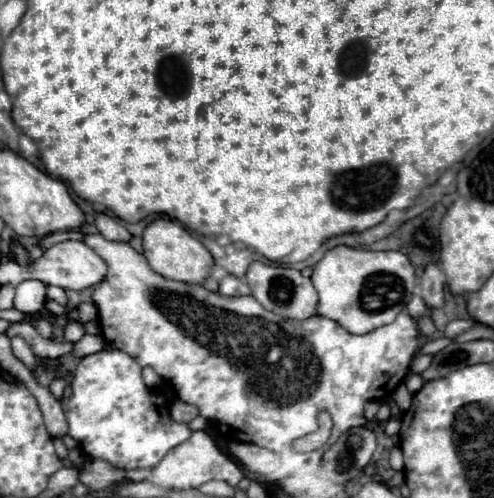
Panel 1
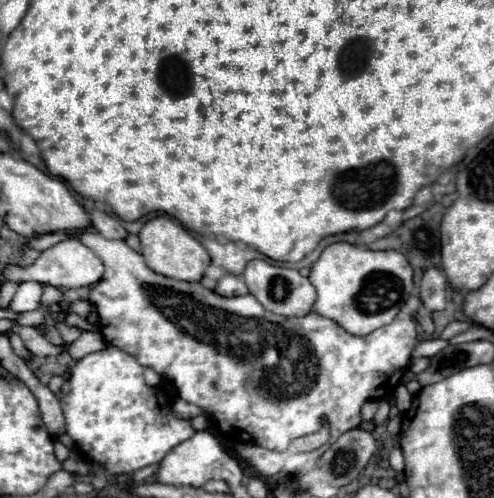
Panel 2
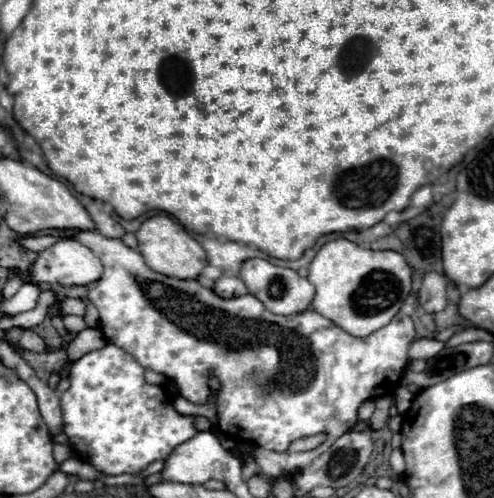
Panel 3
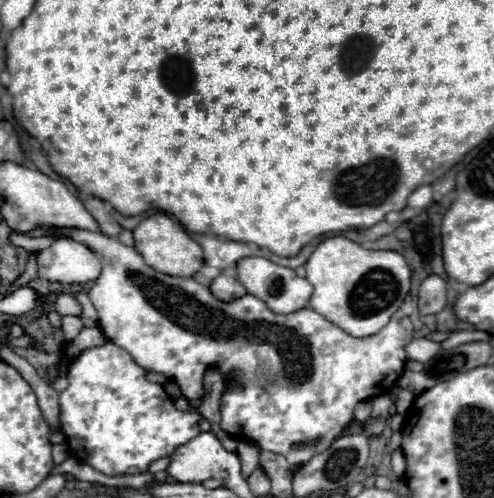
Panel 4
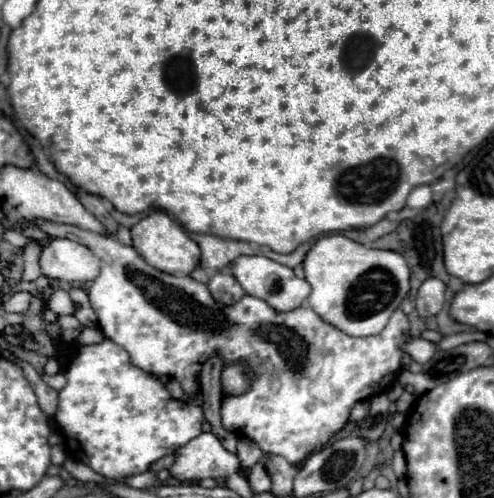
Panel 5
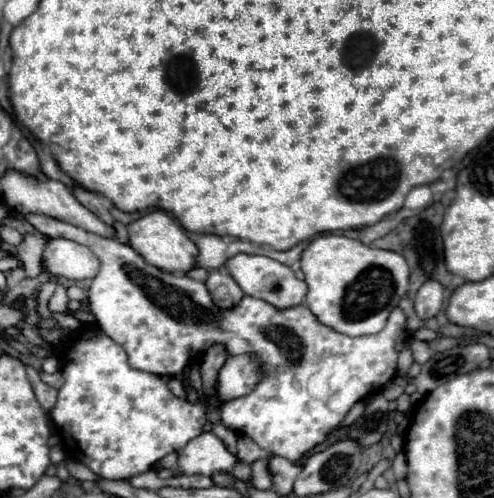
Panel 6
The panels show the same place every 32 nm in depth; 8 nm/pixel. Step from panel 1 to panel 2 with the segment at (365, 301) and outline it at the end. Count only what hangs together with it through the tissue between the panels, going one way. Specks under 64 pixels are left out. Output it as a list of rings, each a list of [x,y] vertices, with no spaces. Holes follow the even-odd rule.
[[[346,242],[328,246],[308,276],[318,292],[316,312],[338,322],[346,332],[366,336],[390,324],[414,288],[414,272],[400,252],[372,252]]]

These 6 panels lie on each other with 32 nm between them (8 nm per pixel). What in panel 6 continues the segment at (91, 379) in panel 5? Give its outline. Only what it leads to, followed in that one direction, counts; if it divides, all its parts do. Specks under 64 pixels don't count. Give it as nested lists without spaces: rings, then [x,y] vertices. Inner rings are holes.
[[[102,330],[92,340],[72,340],[62,374],[66,382],[58,390],[58,402],[50,418],[72,444],[66,446],[66,456],[86,464],[102,478],[126,480],[142,474],[160,458],[202,434],[206,402],[176,398],[160,376],[130,368],[124,348]]]

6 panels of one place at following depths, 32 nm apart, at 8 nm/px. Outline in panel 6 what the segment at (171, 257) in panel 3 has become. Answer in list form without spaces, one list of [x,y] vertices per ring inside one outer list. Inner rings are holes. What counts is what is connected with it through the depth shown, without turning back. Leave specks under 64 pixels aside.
[[[154,210],[154,212],[142,216],[140,220],[136,220],[134,224],[128,226],[128,234],[130,234],[130,246],[140,256],[144,256],[144,260],[148,260],[148,264],[152,264],[164,272],[186,274],[196,266],[196,256],[198,256],[196,244],[186,236],[182,226],[176,220],[172,220],[164,210]]]

